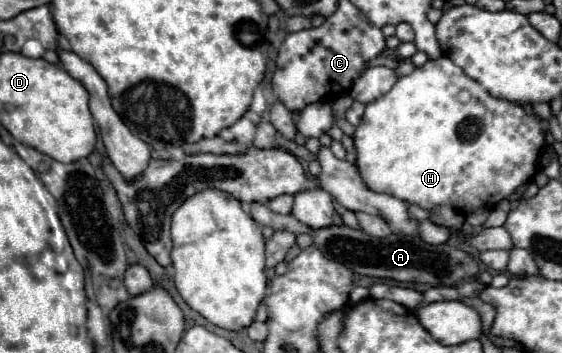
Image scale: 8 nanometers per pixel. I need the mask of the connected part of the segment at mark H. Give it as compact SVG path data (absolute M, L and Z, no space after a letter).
M441 56L437 60L427 60L427 64L415 68L413 74L403 76L395 82L395 86L379 100L371 102L365 106L365 114L361 124L355 128L355 150L357 150L357 168L361 178L365 180L365 184L375 190L375 192L385 192L391 194L395 198L401 198L409 204L417 204L425 210L433 210L437 206L447 206L453 208L461 214L471 214L477 208L495 208L501 200L507 200L519 186L523 186L525 182L529 182L535 176L537 170L537 162L539 156L545 148L545 132L541 128L541 118L537 114L527 114L523 110L523 106L507 102L507 100L499 100L495 96L491 96L485 88L481 88L481 84L477 84L477 80L465 76L465 72L461 68L457 68L457 64L453 64L447 56Z

